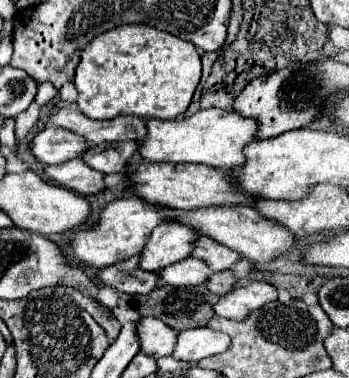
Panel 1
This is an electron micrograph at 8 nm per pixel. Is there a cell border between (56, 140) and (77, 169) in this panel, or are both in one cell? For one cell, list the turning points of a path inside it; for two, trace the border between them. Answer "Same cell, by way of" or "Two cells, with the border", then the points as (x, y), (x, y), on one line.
Two cells, with the border (43, 167), (50, 165), (59, 165), (65, 163), (66, 161), (71, 161), (72, 159), (83, 158)

